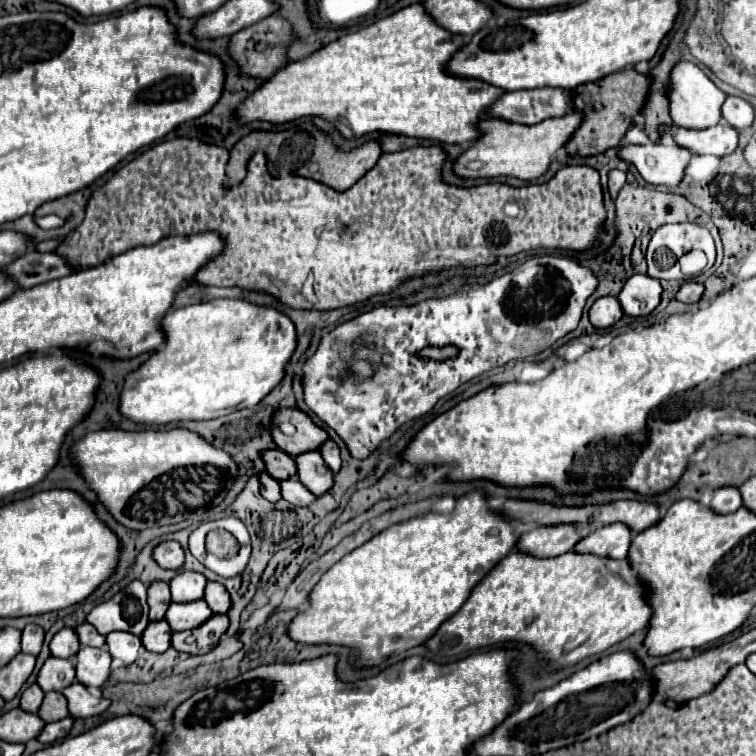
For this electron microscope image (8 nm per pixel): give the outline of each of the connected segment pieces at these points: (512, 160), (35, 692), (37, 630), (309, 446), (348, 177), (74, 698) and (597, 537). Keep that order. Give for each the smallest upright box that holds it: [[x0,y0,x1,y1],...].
[[455,111,583,179],[21,683,45,713],[21,625,45,657],[271,409,329,457],[227,119,383,191],[63,681,111,717],[575,523,633,559]]

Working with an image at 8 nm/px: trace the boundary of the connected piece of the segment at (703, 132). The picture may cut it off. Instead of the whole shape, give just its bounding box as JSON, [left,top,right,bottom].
[661,123,739,155]

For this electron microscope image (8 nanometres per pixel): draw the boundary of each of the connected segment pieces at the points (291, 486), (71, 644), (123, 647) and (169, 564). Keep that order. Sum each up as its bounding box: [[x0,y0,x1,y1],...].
[[281,479,317,507],[51,629,81,659],[107,631,141,665],[153,541,185,569]]

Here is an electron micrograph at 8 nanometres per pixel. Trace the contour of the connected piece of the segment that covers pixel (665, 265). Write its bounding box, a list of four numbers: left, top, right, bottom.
[647,223,715,279]

